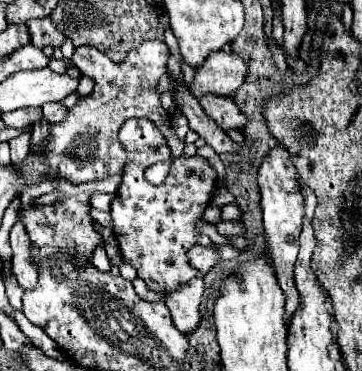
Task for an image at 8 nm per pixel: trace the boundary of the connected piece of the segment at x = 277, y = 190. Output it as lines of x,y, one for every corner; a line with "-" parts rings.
274,143
270,149
270,155
262,159
258,165
258,187
260,187
260,207
264,213
264,231
266,231
266,241
268,241
268,253
274,261
276,273
278,273
278,283
282,291
286,293
286,321
290,321
292,313
296,311
300,303
300,295
294,287
294,263
298,255
298,235
302,231
302,217
304,217
304,203
300,195
300,187
296,181
296,167
290,161
290,155
286,149
280,147
280,143

